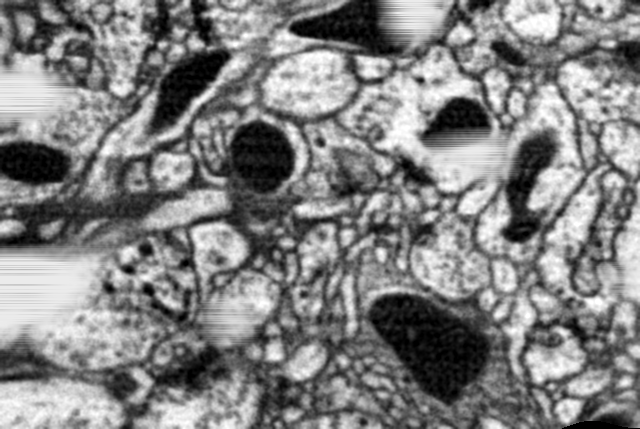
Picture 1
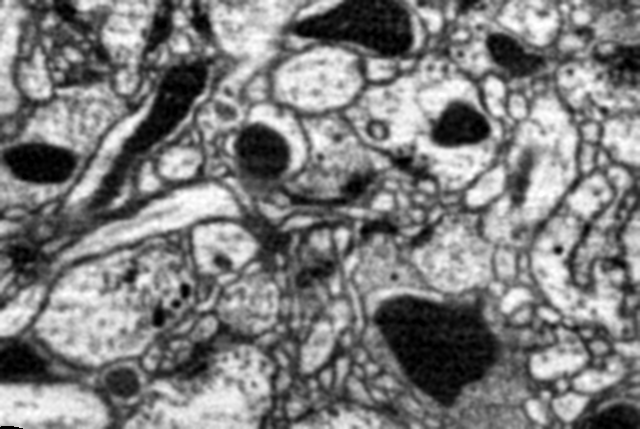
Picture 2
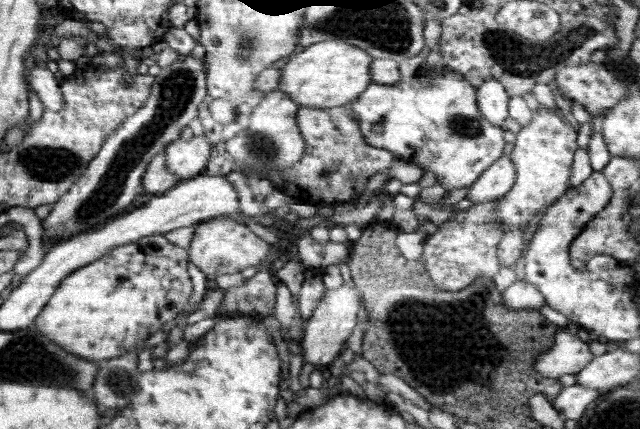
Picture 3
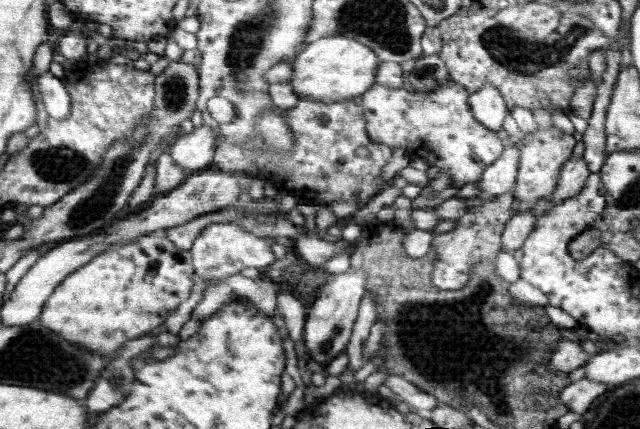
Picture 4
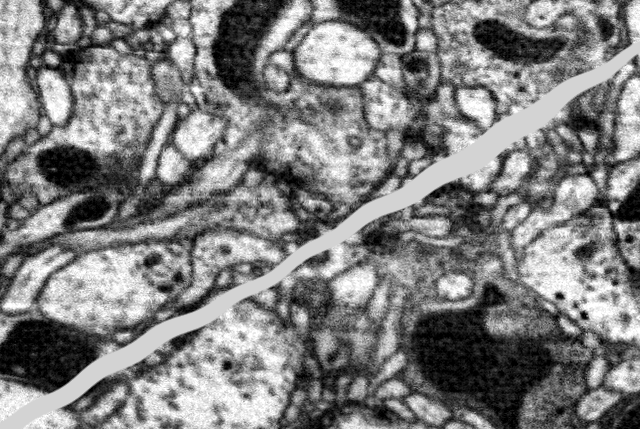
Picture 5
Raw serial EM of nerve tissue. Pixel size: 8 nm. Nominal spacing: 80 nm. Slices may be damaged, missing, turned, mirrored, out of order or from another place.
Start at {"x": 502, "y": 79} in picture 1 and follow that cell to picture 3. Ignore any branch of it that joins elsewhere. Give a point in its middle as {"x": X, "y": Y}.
{"x": 493, "y": 101}

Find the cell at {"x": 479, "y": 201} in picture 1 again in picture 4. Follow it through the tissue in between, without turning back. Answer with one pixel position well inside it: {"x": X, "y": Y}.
{"x": 500, "y": 178}

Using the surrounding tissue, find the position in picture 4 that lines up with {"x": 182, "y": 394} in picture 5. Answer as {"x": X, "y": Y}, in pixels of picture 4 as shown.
{"x": 176, "y": 384}

